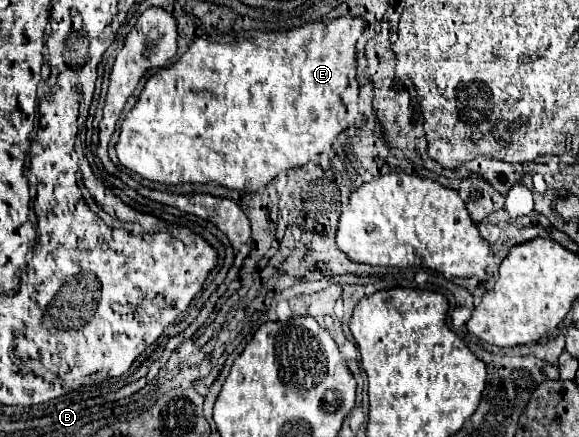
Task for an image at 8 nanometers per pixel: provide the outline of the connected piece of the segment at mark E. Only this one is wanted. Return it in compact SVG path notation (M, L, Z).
M339 17L331 23L307 23L289 31L247 31L243 35L235 35L229 41L215 41L207 37L199 37L191 43L191 47L173 63L163 67L157 75L153 75L145 89L139 95L137 105L127 113L127 117L121 123L121 135L115 145L117 159L123 167L137 173L143 179L157 181L163 185L179 185L179 183L219 183L227 189L241 191L241 193L253 193L261 187L265 187L269 181L273 181L281 171L305 165L311 161L313 155L323 153L327 147L333 145L337 135L345 129L349 129L355 121L357 111L357 93L359 85L355 79L355 43L361 37L365 29L365 21L361 17Z

